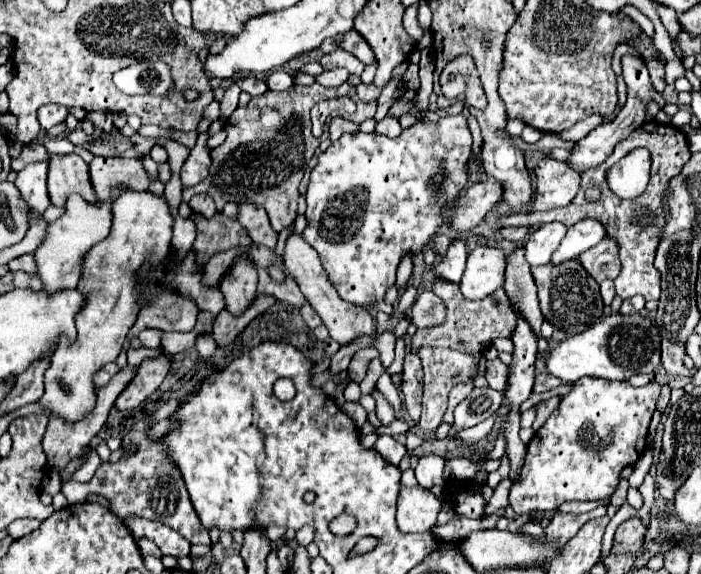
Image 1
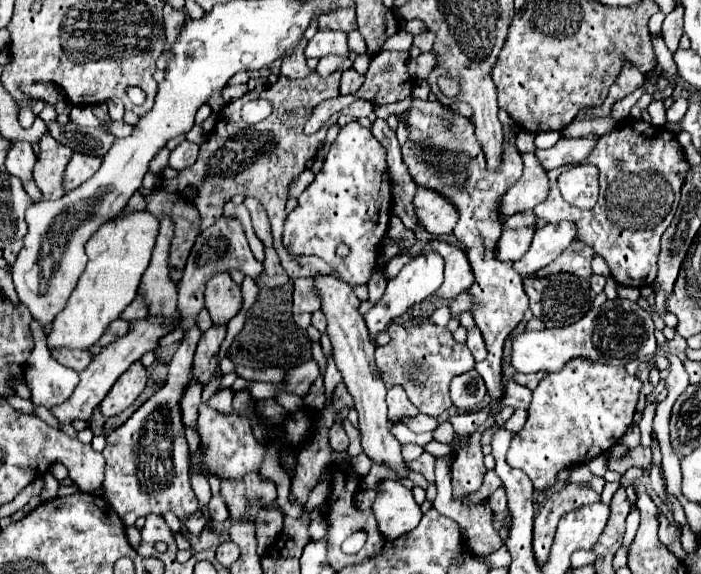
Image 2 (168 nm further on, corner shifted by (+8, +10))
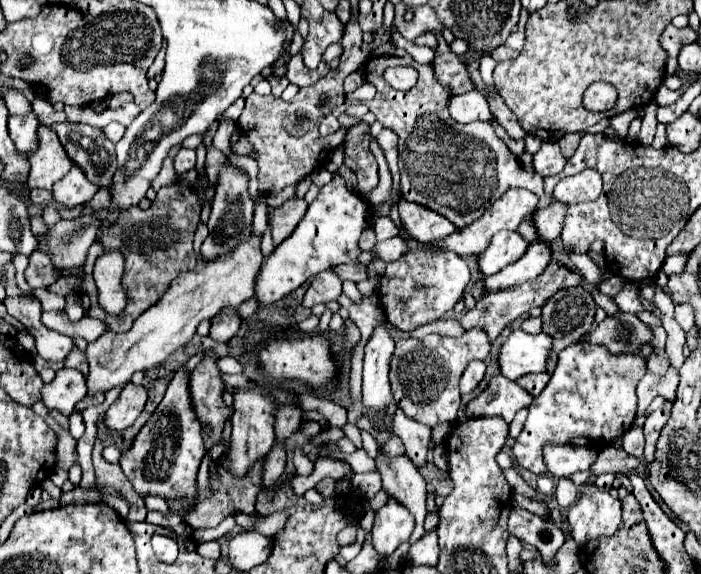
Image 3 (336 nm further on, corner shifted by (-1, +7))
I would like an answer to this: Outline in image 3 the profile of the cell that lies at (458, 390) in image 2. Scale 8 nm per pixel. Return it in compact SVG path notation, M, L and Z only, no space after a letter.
M471 360L459 380L461 394L471 394L477 388L477 384L483 380L483 374L485 374L485 364L481 360Z

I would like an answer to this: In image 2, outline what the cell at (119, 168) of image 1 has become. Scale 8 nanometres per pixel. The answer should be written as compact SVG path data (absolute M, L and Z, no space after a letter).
M74 153L70 159L70 165L66 167L66 191L80 187L84 181L88 181L100 167L102 157Z

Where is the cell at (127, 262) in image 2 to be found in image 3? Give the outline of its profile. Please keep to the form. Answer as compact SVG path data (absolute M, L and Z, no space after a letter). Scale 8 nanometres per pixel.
M107 252L95 262L93 278L99 290L99 304L107 314L119 314L125 304L127 296L121 288L123 276L123 254Z

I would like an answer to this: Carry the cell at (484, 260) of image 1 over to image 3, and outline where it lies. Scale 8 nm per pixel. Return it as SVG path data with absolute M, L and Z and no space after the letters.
M408 238L408 252L399 260L389 262L383 278L379 280L379 300L385 310L385 318L391 326L411 332L417 326L435 322L453 310L455 302L463 298L469 284L469 266L455 252L433 250L424 244Z

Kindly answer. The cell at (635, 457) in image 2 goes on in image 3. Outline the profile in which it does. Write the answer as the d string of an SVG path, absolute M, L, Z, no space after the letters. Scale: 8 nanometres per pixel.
M607 446L599 452L597 460L593 462L591 474L599 476L599 474L607 474L607 472L611 472L611 474L619 472L619 474L627 476L627 472L633 472L637 468L637 464L639 464L639 460L627 456L625 450L615 450L613 446Z

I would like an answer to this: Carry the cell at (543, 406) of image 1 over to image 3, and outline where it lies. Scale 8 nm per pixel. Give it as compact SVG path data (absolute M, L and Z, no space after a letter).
M493 376L489 380L489 386L473 396L467 404L467 412L485 414L485 416L501 416L507 424L513 420L515 412L519 408L527 408L533 402L533 398L527 396L523 388L519 388L517 382L511 382L503 376Z

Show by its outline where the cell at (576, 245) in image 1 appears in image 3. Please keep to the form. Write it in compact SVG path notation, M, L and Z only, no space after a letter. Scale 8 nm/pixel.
M531 244L517 262L509 264L495 276L485 278L481 290L487 296L493 292L521 286L527 280L535 280L535 276L539 276L547 268L549 260L551 260L551 248L547 248L545 244Z

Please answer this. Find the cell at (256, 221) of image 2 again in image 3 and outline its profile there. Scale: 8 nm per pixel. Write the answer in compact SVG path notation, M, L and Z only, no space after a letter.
M303 198L287 200L281 208L269 208L269 220L271 220L271 234L273 242L281 244L285 238L289 238L295 230L295 226L301 222L301 218L307 212L307 202Z

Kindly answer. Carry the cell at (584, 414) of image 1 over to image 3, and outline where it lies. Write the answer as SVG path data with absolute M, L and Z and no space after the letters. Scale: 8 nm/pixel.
M577 342L561 350L549 384L531 402L527 422L515 440L513 452L517 464L535 474L545 474L543 446L547 440L551 440L551 444L587 446L593 450L607 448L611 440L623 436L635 420L635 388L643 374L645 360L639 354L615 356L605 346L589 342Z

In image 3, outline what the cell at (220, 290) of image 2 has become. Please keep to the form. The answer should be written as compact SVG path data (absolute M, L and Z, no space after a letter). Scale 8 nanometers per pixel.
M225 308L223 312L219 312L211 320L211 332L209 332L209 336L215 342L219 342L219 344L227 344L237 334L239 326L241 326L241 318L237 316L237 310Z

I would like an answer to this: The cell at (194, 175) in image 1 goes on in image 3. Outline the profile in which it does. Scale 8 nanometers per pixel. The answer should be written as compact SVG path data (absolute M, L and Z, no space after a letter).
M181 148L181 150L177 152L177 156L173 158L173 166L175 166L175 172L177 172L177 174L183 174L183 172L195 168L195 150Z

